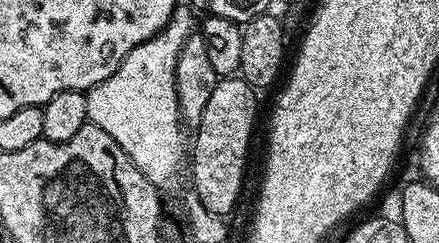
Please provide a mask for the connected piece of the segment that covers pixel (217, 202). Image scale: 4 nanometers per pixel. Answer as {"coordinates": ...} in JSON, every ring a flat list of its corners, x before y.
{"coordinates":[[239,76,221,77,216,83,214,93,202,112,202,120,194,128,196,139,190,142,190,170,192,166,192,186,196,189,195,201,202,204,210,214,228,216,240,198,244,186,244,169,248,166,248,145,252,142,252,129,256,126,257,91,245,78]]}

